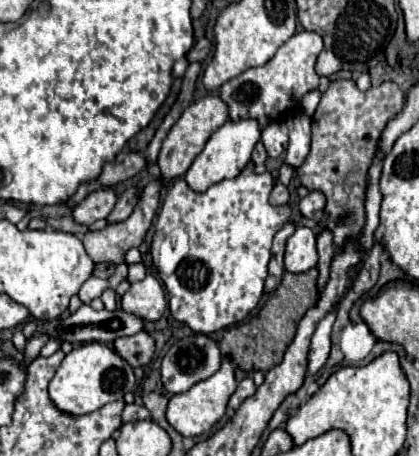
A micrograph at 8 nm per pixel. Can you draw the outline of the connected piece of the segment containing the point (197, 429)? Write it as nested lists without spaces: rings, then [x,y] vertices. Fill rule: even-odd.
[[[224,358],[220,370],[210,376],[208,380],[202,380],[198,384],[194,384],[188,392],[184,394],[176,394],[168,400],[168,408],[166,408],[166,420],[170,422],[170,426],[180,432],[182,436],[200,436],[204,432],[208,432],[226,412],[226,404],[230,400],[230,396],[236,390],[236,380],[234,380],[234,364]]]

